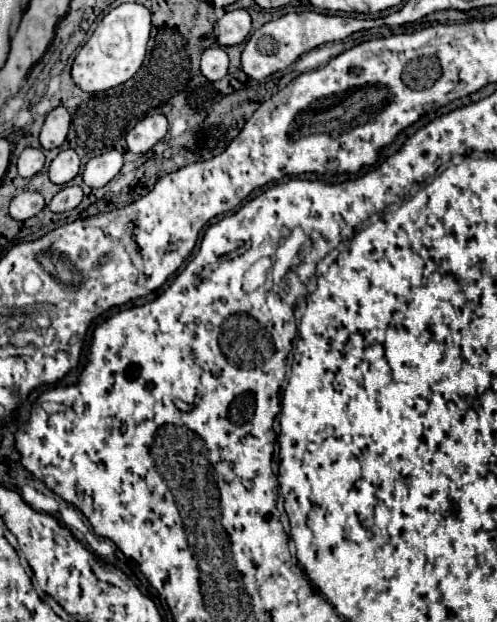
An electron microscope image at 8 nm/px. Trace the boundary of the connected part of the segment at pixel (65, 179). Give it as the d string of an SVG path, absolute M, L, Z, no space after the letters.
M73 149L61 151L49 165L49 179L57 185L65 185L79 173L79 165L81 161Z

